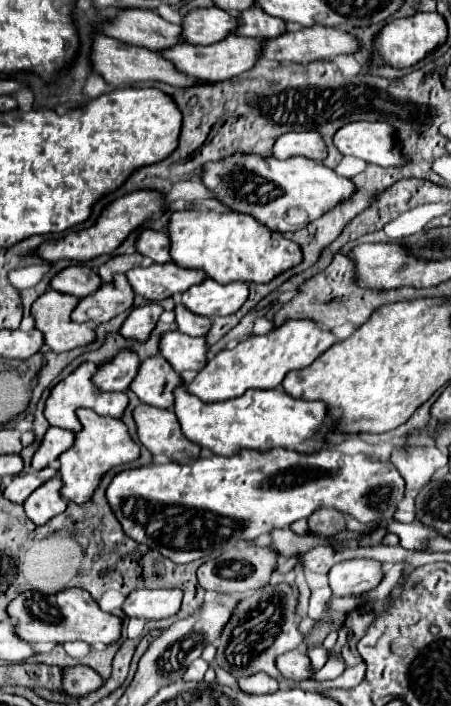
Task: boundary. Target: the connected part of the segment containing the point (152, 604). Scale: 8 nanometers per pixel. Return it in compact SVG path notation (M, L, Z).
M138 589L126 597L124 613L128 617L166 619L180 611L182 589Z

